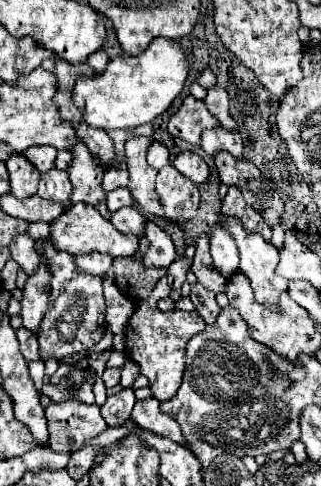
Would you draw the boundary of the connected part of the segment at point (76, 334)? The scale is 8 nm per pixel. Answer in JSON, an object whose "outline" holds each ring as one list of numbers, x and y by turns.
{"outline":[[49,243,45,247,45,257,49,257,49,271,53,275,51,279,51,303,49,303,49,311,45,313,41,325,39,325,39,333,37,333,37,341,39,341,39,355,43,361,47,361,49,357,61,361,65,357,73,357,81,351,89,351,105,333,105,299,103,299,103,279,101,277,93,277,87,273,81,273,75,263,73,257,69,253,61,253,55,251,53,245]]}

